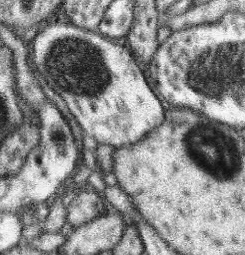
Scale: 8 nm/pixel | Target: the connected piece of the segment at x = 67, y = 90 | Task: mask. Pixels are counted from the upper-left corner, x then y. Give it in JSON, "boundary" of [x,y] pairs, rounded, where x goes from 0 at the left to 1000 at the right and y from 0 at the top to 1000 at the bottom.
{"boundary":[[[253,63],[196,82],[127,165],[135,247],[184,325],[237,365],[347,522],[461,580],[563,557],[669,478],[657,396],[608,341],[518,180],[465,176],[396,122],[286,94]]]}

